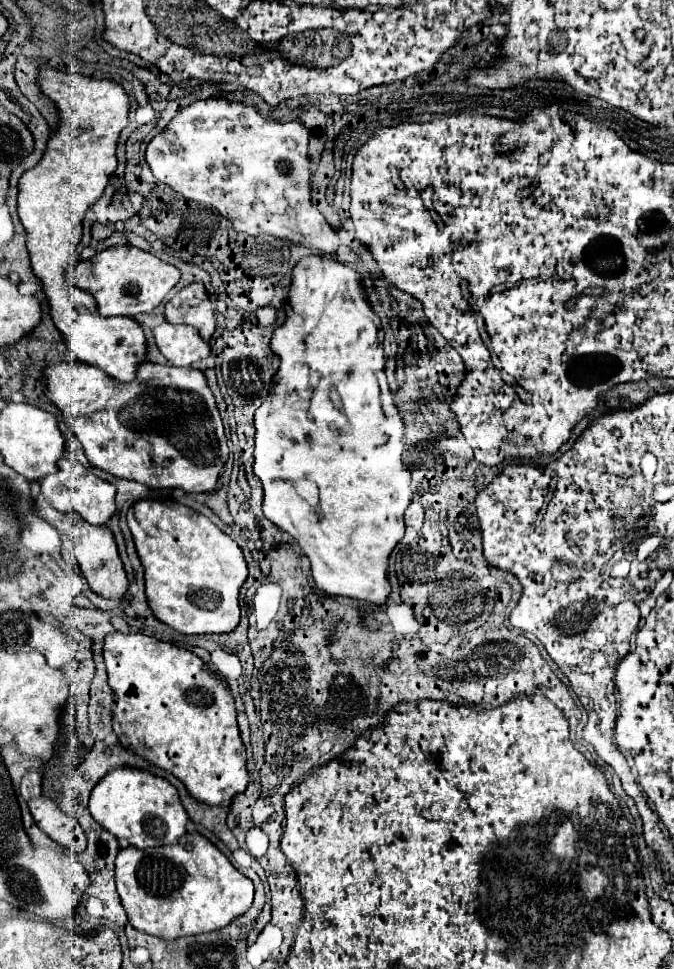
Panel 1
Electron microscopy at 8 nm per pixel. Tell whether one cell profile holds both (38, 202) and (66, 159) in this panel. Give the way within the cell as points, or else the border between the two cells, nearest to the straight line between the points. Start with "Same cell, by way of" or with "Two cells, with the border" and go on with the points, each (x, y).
Same cell, by way of (50, 180)

